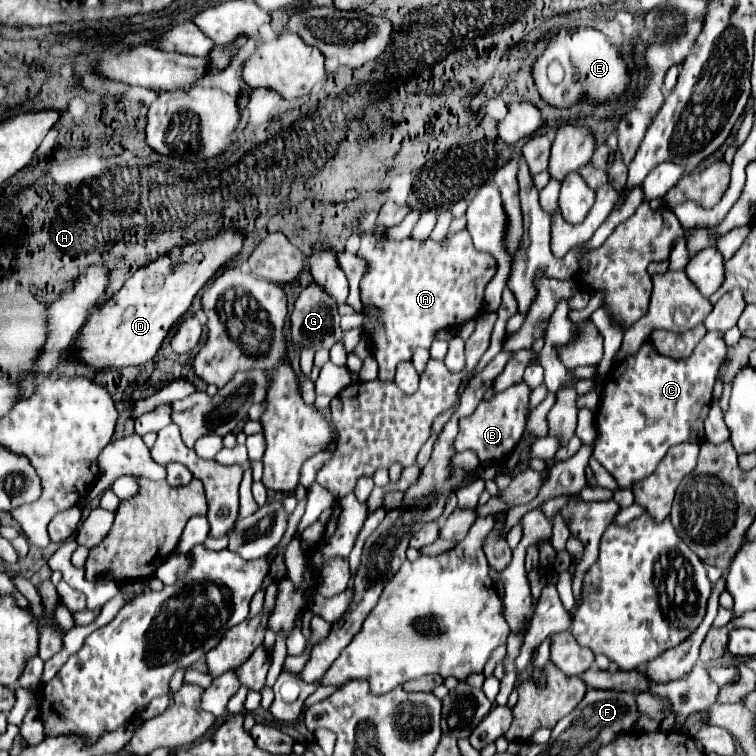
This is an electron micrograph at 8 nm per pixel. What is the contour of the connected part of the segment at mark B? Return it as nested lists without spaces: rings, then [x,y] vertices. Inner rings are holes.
[[[517,384],[501,394],[495,394],[491,400],[481,400],[481,404],[471,416],[459,420],[459,434],[453,440],[455,452],[473,450],[479,458],[479,464],[505,460],[515,450],[515,444],[521,440],[521,434],[525,430],[525,410],[529,402],[529,392],[531,390],[525,384]]]

